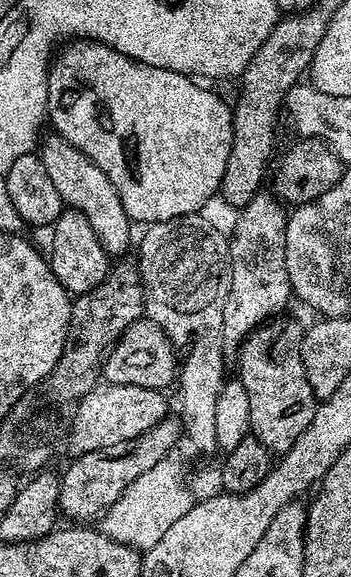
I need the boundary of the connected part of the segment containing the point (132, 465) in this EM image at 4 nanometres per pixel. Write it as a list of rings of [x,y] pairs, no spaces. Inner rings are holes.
[[[168,416],[160,424],[148,428],[136,440],[128,440],[124,444],[116,444],[116,448],[104,448],[100,452],[88,452],[77,455],[74,463],[67,468],[66,474],[61,475],[62,487],[60,488],[60,500],[58,509],[63,515],[70,517],[74,524],[90,524],[101,519],[107,510],[120,500],[124,488],[136,480],[136,476],[144,476],[148,468],[160,464],[164,456],[168,456],[175,449],[178,438],[183,437],[184,431],[181,421],[177,417]]]

